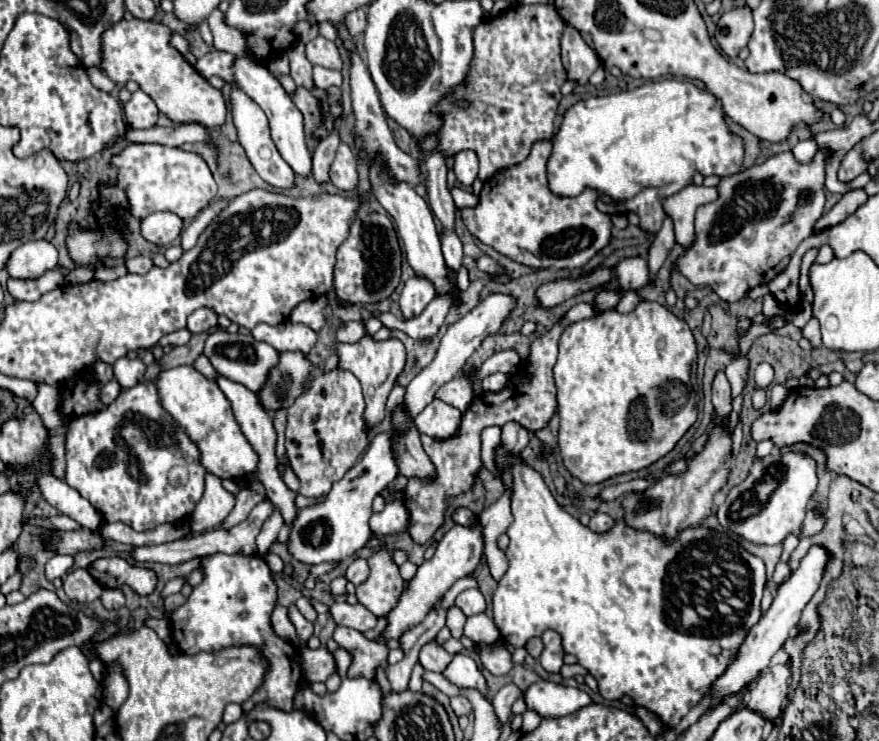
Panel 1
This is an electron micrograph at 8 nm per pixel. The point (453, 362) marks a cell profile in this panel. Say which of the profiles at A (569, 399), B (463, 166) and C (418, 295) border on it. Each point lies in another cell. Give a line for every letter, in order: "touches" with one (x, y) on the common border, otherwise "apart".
A: apart
B: apart
C: apart

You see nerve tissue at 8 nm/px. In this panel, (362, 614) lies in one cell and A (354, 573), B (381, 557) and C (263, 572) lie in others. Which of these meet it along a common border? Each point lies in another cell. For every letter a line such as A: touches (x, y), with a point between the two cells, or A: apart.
A: apart
B: touches (368, 609)
C: apart

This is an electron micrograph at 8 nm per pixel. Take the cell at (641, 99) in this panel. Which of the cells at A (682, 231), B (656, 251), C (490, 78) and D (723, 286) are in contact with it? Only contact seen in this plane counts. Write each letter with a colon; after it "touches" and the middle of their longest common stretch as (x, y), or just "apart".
A: touches (673, 195)
B: touches (661, 224)
C: touches (555, 131)
D: touches (732, 173)

